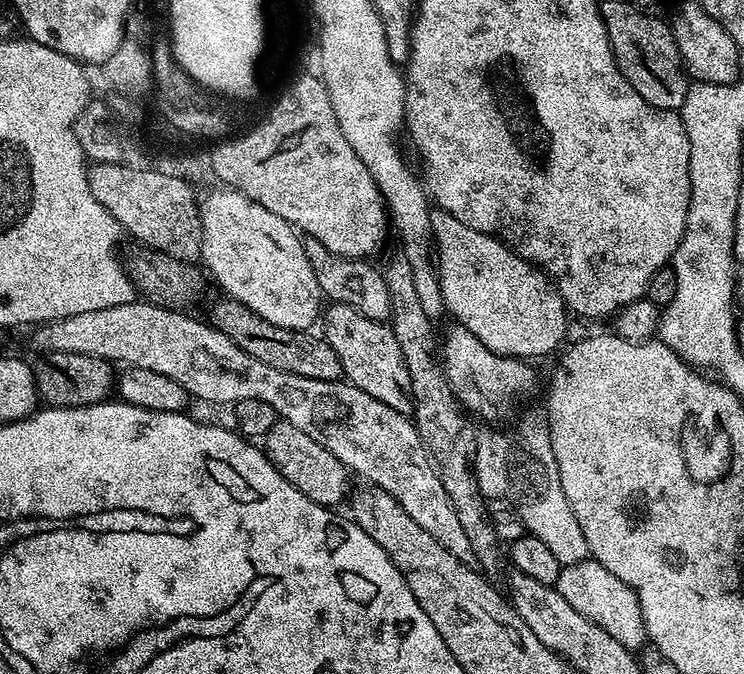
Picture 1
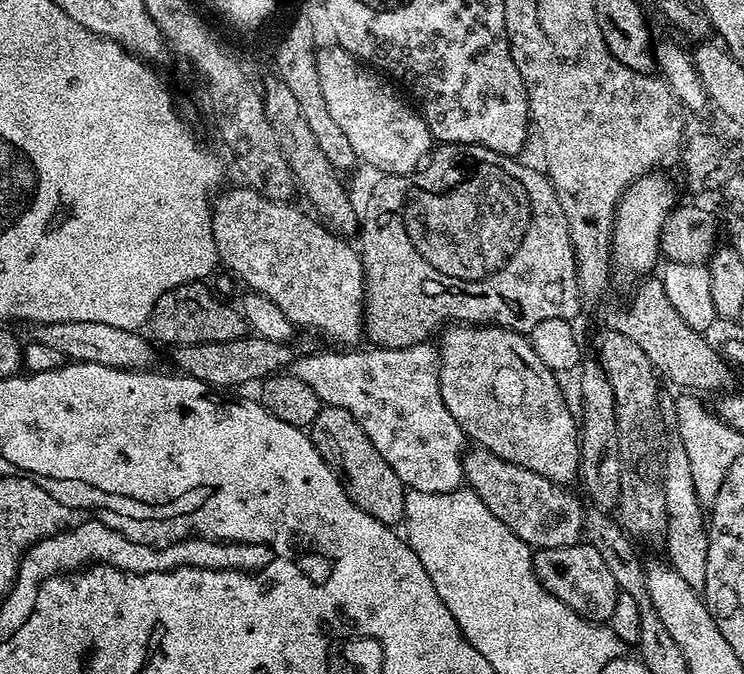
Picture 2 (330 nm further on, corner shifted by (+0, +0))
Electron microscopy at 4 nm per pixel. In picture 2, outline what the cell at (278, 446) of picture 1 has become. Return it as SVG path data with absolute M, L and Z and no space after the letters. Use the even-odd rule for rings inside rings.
M325 404L318 410L318 418L314 418L310 429L312 444L322 454L322 458L332 467L332 471L340 478L340 483L348 492L348 497L358 506L358 510L366 510L370 518L389 526L396 526L404 518L405 486L394 474L390 462L374 450L374 442L358 426L358 422L350 414L350 410L342 410L342 406Z

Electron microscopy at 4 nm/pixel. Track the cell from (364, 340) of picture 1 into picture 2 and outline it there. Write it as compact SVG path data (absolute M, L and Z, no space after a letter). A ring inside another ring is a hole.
M479 446L469 447L464 453L464 479L467 487L476 492L482 502L486 502L486 510L490 510L490 514L494 514L498 522L514 530L514 534L522 538L522 542L526 542L529 548L561 548L581 543L586 508L585 505L580 505L580 500L574 493L567 492L570 490L565 485L556 484L533 470L515 465L514 462L504 461L497 454Z

